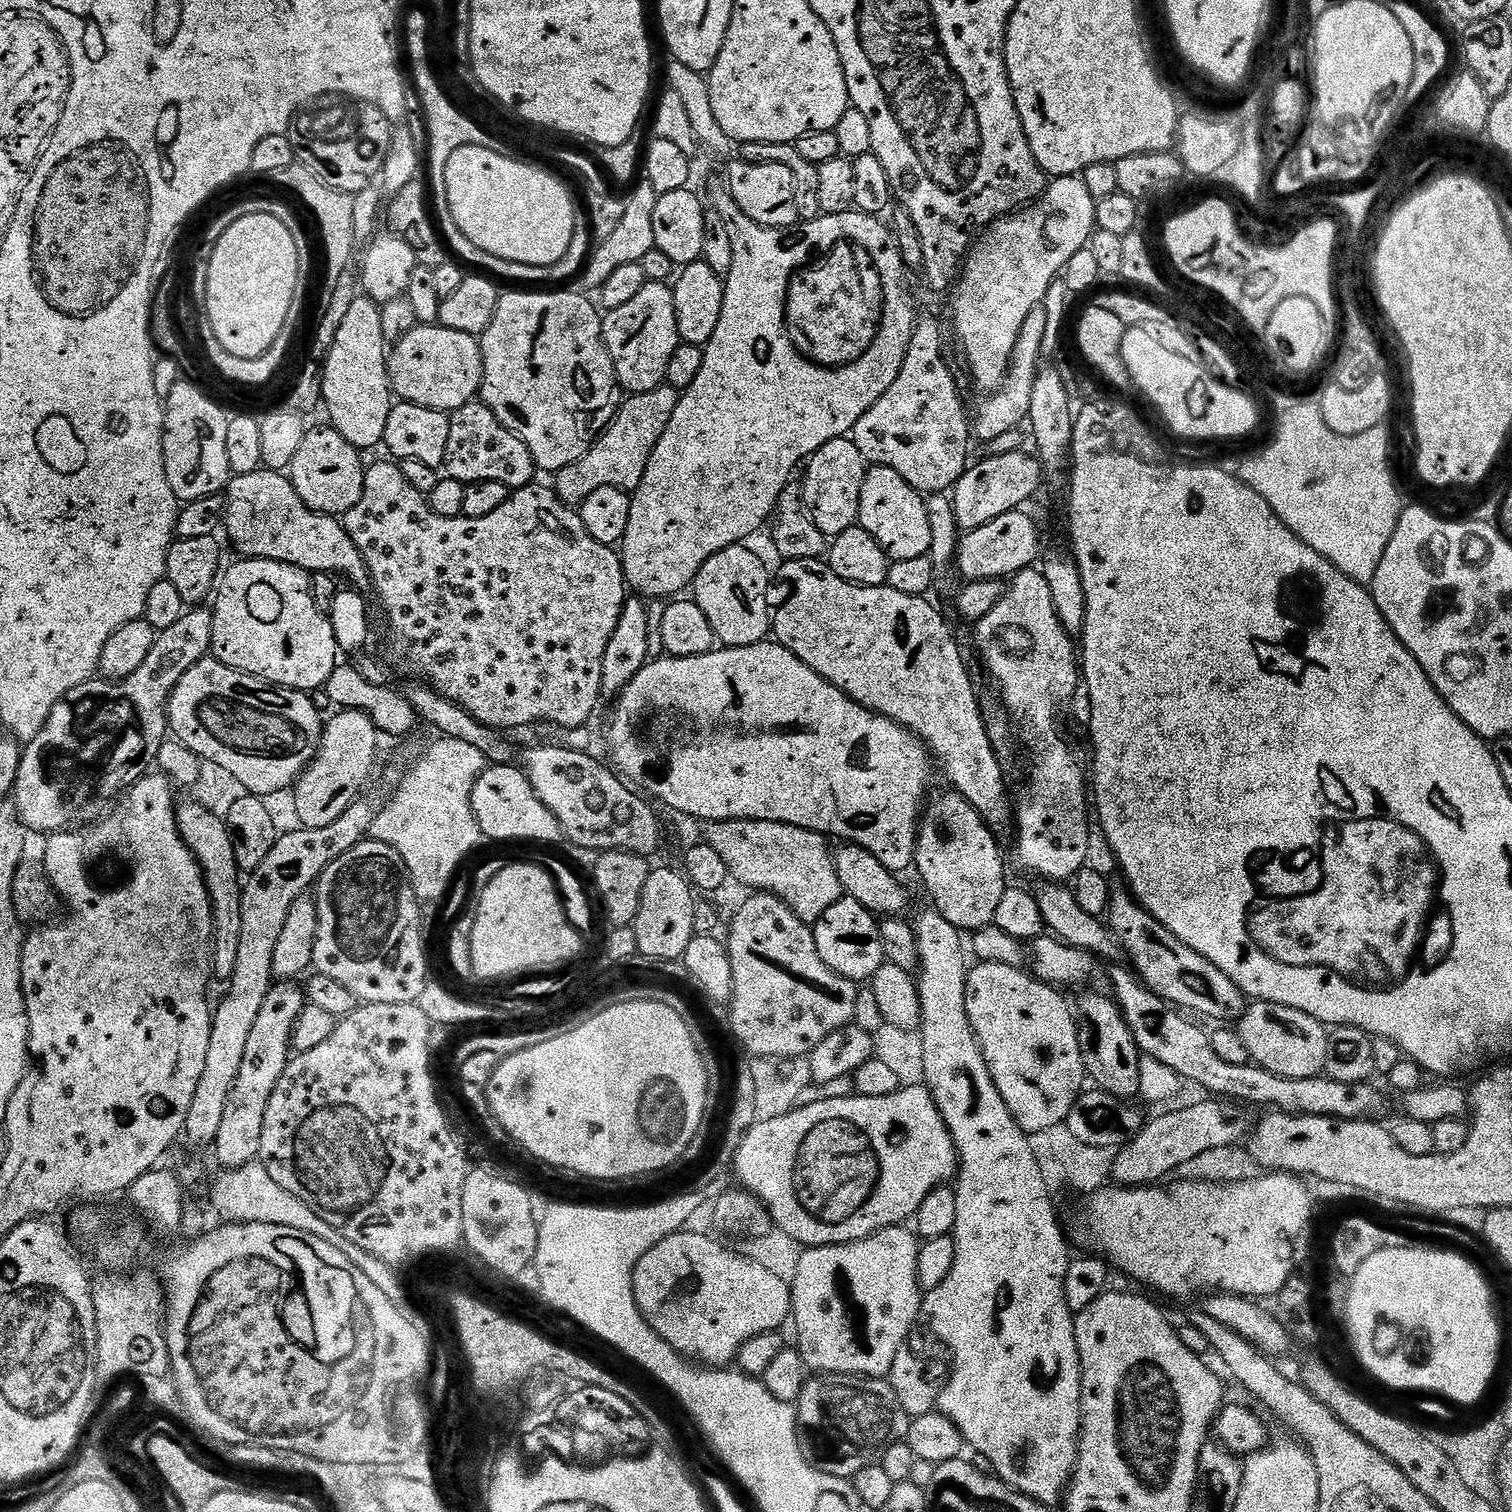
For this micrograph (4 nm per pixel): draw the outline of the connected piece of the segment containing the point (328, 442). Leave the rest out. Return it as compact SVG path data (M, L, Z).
M331 426L323 427L313 427L306 438L302 438L302 446L298 454L294 454L290 479L294 490L298 490L298 498L302 498L310 510L342 518L351 508L358 506L358 498L362 498L366 464L360 461L361 449L350 446L350 442L346 442L346 438Z

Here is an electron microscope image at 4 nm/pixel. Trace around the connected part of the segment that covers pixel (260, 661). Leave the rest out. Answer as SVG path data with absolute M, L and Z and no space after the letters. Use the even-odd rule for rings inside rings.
M247 558L237 561L229 572L227 569L223 573L214 592L216 604L212 608L211 655L234 670L257 676L283 688L309 694L315 693L315 688L323 689L332 671L338 667L338 632L332 629L331 622L316 605L316 596L312 593L313 577L298 566L290 566L286 562Z

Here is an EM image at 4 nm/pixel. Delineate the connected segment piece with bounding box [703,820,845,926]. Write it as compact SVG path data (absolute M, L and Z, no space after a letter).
M718 820L707 825L708 828L704 832L703 839L710 845L714 846L714 850L718 850L718 855L721 856L722 862L726 862L728 867L728 875L733 881L737 880L740 884L745 884L748 890L758 892L769 892L771 896L777 896L782 902L786 902L786 906L790 906L790 910L794 910L794 914L798 914L798 918L802 918L802 922L808 925L815 925L818 918L822 918L822 914L826 914L826 910L830 910L830 906L834 906L834 902L838 902L840 897L845 895L842 882L838 882L838 870L834 866L834 852L830 847L829 841L821 836L819 832L811 832L805 828L798 826L790 826L782 822L766 822L765 820Z

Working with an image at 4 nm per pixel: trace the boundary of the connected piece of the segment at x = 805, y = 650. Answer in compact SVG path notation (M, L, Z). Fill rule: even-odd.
M823 559L784 560L780 572L792 583L792 593L780 609L775 609L770 620L775 643L790 654L802 658L810 670L826 678L842 690L856 704L879 716L901 724L913 732L934 757L935 763L948 775L953 789L978 810L978 814L997 834L1011 829L1014 824L1014 804L1008 801L1008 788L1004 785L1005 765L996 756L987 737L987 726L981 712L981 697L976 697L972 676L964 665L960 644L952 628L940 617L931 599L901 594L890 587L863 588L846 582L834 574Z

